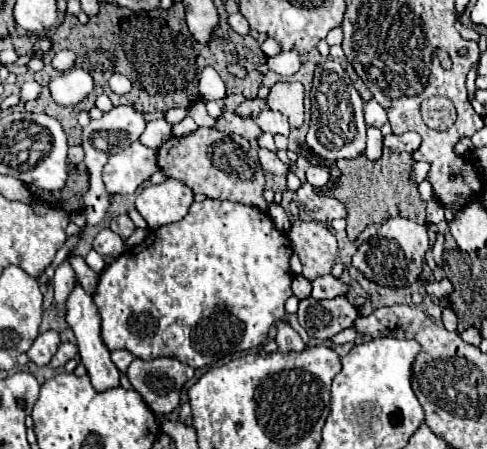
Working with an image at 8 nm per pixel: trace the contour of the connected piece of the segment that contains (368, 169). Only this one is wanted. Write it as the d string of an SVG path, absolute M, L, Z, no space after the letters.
M383 147L383 155L377 161L371 161L365 153L355 159L337 161L341 177L333 189L333 197L347 207L347 235L351 241L357 239L367 225L381 225L393 215L425 223L427 203L421 199L417 183L413 181L413 165L413 153L393 153L389 147Z

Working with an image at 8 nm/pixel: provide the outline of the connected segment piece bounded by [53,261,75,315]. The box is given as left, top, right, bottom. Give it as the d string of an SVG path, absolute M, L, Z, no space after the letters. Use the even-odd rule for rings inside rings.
M63 261L57 271L55 271L55 279L53 279L53 287L55 287L55 303L59 307L59 313L63 315L63 303L67 299L67 293L73 289L75 285L75 271L69 265L69 261Z

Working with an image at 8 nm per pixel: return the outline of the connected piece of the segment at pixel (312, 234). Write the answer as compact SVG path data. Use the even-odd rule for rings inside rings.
M295 219L289 229L289 239L293 243L293 251L303 263L301 275L305 279L315 281L315 277L331 271L337 257L337 241L323 223Z

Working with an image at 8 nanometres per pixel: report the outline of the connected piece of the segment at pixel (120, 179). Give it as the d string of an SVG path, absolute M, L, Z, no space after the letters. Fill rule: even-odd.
M131 143L121 153L113 153L103 169L107 193L135 193L137 187L157 171L157 151Z

